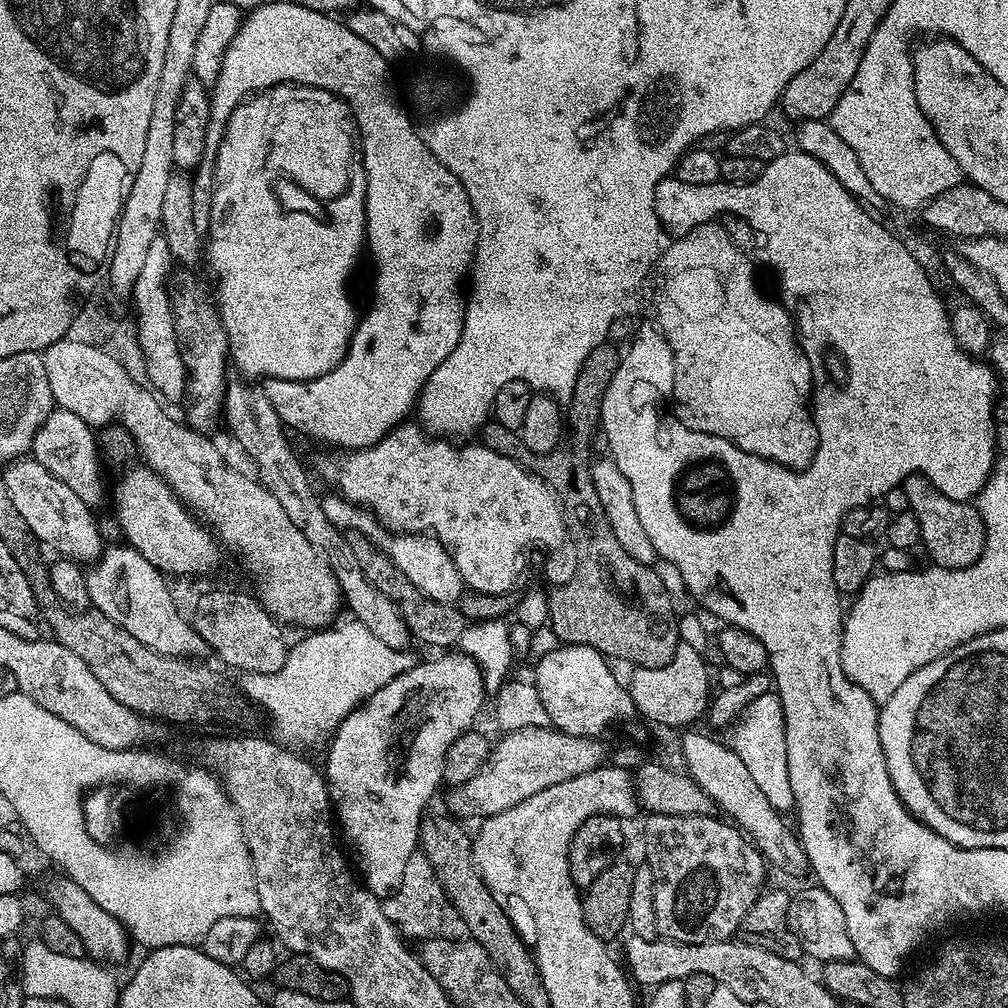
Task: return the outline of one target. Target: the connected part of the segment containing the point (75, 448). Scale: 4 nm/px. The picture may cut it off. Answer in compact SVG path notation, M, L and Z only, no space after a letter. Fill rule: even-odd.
M56 408L42 422L38 434L34 434L32 443L31 459L38 461L54 478L66 482L82 502L89 506L96 506L96 503L104 496L104 480L100 477L101 453L98 451L97 433L92 425L82 422L78 414L70 414L70 410Z

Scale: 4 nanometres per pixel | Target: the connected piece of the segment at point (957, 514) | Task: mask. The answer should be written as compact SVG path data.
M923 474L907 476L903 482L909 503L908 511L918 518L919 547L938 568L965 568L975 562L984 549L984 523L971 503L946 498L937 485L929 482Z

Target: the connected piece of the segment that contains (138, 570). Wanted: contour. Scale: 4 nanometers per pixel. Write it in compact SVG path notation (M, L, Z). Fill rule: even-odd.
M119 543L113 548L105 547L100 553L100 559L87 569L86 590L90 590L92 608L106 614L110 622L122 626L126 634L138 638L142 646L158 654L200 658L206 652L204 639L182 614L178 614L170 598L169 581L165 573L150 566L150 562L146 562L138 550L129 548L127 543Z

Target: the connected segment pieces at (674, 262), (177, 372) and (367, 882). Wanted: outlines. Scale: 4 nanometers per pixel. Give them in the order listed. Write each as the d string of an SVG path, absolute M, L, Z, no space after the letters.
M722 226L698 227L692 229L688 240L684 244L678 244L672 248L668 256L664 256L662 266L662 317L661 324L668 332L668 338L675 348L676 362L676 406L670 411L678 422L682 422L692 432L710 434L718 438L726 438L739 452L748 452L751 456L760 456L764 460L771 460L773 465L782 468L799 470L808 468L814 462L816 451L820 445L816 422L812 419L810 401L814 391L814 366L808 360L804 349L800 347L798 328L794 323L794 317L787 307L779 299L771 300L762 289L756 285L756 272L748 261L749 253L733 242L730 234Z
M161 234L154 238L154 242L150 242L150 250L146 253L146 263L142 265L142 274L138 274L138 282L134 282L132 287L131 301L134 305L136 304L134 323L144 355L143 363L146 365L146 374L148 370L149 381L147 380L147 383L165 401L183 401L186 396L186 373L184 358L180 354L180 344L176 341L176 327L174 326L174 314L172 313L170 277L173 272L174 259L170 254L170 246L164 235Z
M448 650L443 654L436 654L436 657L433 660L428 660L423 664L423 662L417 662L412 669L406 670L405 673L399 674L392 681L386 683L386 686L382 686L372 697L366 700L363 704L361 704L355 711L349 713L347 717L344 718L343 721L337 726L336 730L331 733L330 741L332 740L332 745L328 748L328 757L325 758L324 764L322 763L322 775L328 786L328 798L332 801L332 811L334 813L335 819L338 821L339 831L342 833L343 839L344 836L348 839L348 844L350 847L356 851L356 856L360 859L360 872L359 875L362 877L362 883L365 888L368 889L369 892L372 892L377 898L385 898L394 891L394 889L399 885L399 879L402 878L402 870L405 869L406 862L409 861L410 856L414 855L418 852L418 845L420 842L420 821L422 819L422 815L424 813L424 807L427 806L428 803L432 800L432 795L436 792L436 787L441 787L443 778L444 778L444 763L446 762L446 754L450 750L450 746L455 742L455 740L462 735L462 733L469 731L473 727L472 724L476 720L476 715L480 712L480 707L483 706L485 700L486 704L486 693L484 689L483 682L483 674L480 672L479 666L471 659L471 657L464 655L459 650Z

